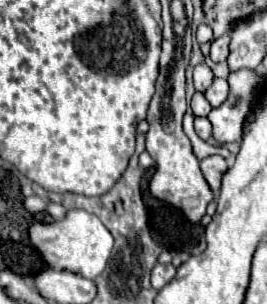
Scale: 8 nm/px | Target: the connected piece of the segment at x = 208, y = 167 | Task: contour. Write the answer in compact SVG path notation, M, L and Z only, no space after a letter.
M213 155L213 157L207 157L201 161L201 171L203 171L203 177L207 179L209 187L213 193L219 193L221 189L221 177L223 173L229 169L229 163L219 157L219 155Z

